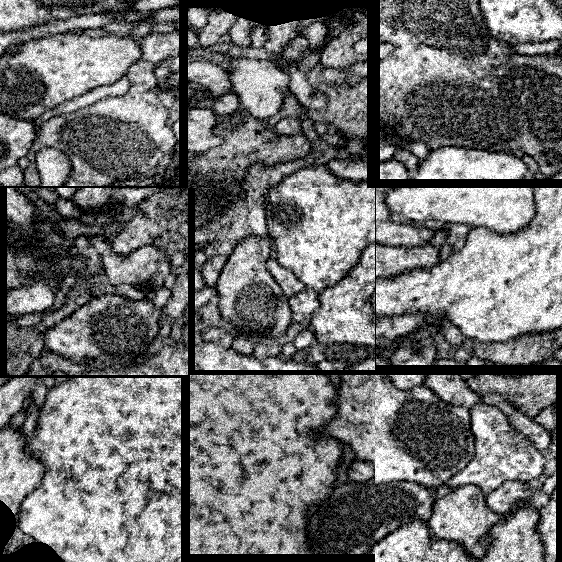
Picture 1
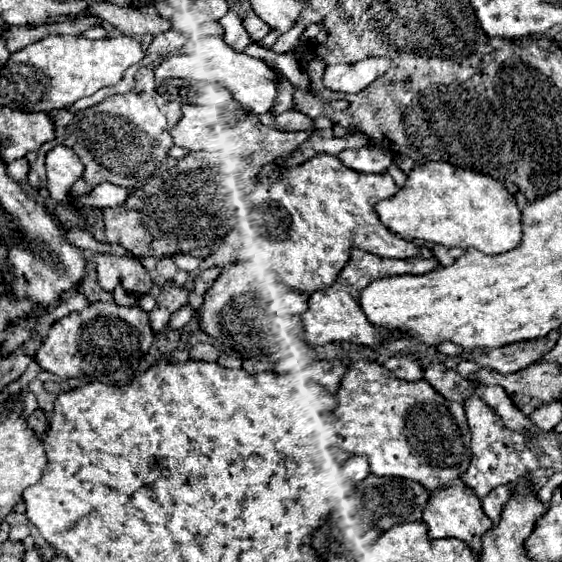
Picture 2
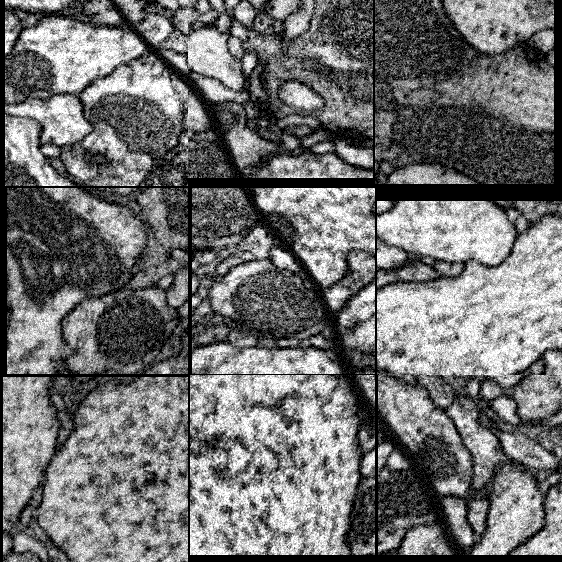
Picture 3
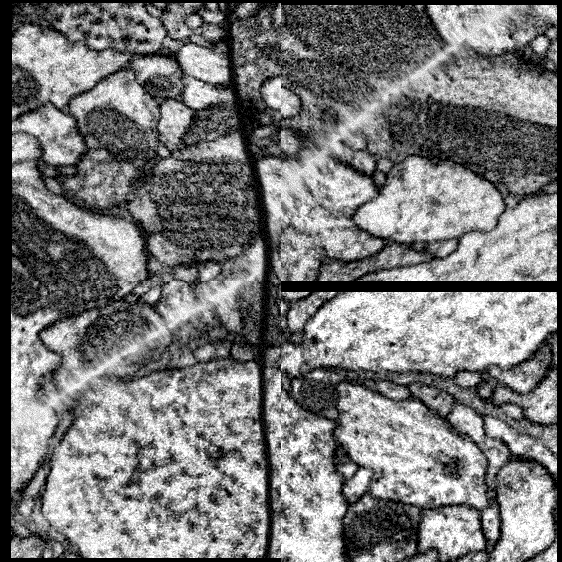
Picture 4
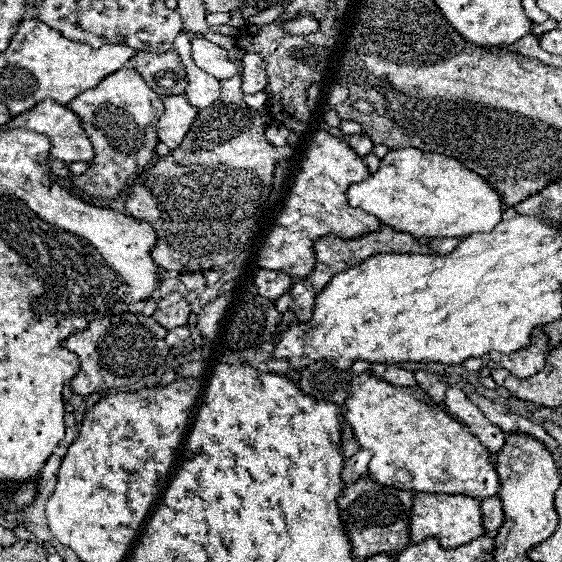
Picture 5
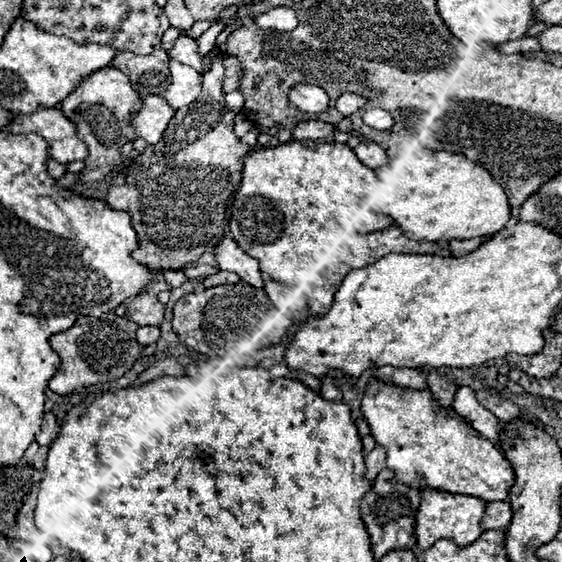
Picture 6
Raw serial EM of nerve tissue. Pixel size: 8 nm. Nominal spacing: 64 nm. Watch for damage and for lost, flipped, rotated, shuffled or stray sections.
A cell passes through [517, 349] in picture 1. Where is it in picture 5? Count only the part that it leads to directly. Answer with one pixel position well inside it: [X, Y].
[525, 362]

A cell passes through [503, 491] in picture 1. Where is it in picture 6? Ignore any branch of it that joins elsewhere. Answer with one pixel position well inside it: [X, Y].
[499, 515]

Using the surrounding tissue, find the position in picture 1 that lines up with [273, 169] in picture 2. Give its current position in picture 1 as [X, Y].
[270, 173]

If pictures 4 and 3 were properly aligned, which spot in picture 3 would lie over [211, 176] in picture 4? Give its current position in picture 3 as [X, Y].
[215, 159]

